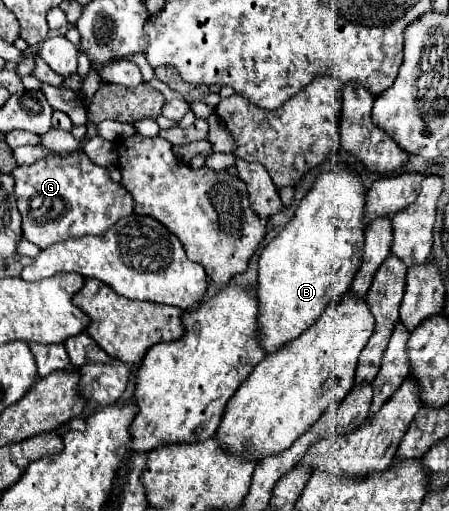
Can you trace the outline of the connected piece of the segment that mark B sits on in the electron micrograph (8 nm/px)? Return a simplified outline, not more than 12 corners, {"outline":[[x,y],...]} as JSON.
{"outline":[[321,173],[259,257],[267,353],[339,301],[363,257],[365,191]]}

